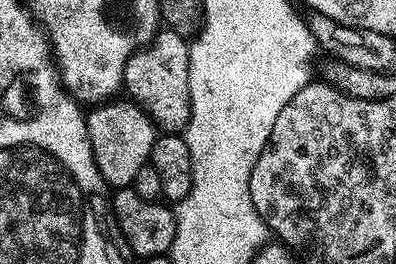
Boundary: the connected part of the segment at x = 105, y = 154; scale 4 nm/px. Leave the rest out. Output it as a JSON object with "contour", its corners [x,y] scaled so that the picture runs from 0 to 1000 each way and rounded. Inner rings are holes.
{"contour":[[[285,371],[265,390],[235,405],[220,428],[222,504],[227,508],[227,553],[237,568],[237,606],[247,644],[258,659],[263,693],[275,716],[301,720],[306,712],[336,708],[348,659],[381,610],[384,572],[399,527],[399,481],[394,458],[331,371]]]}

